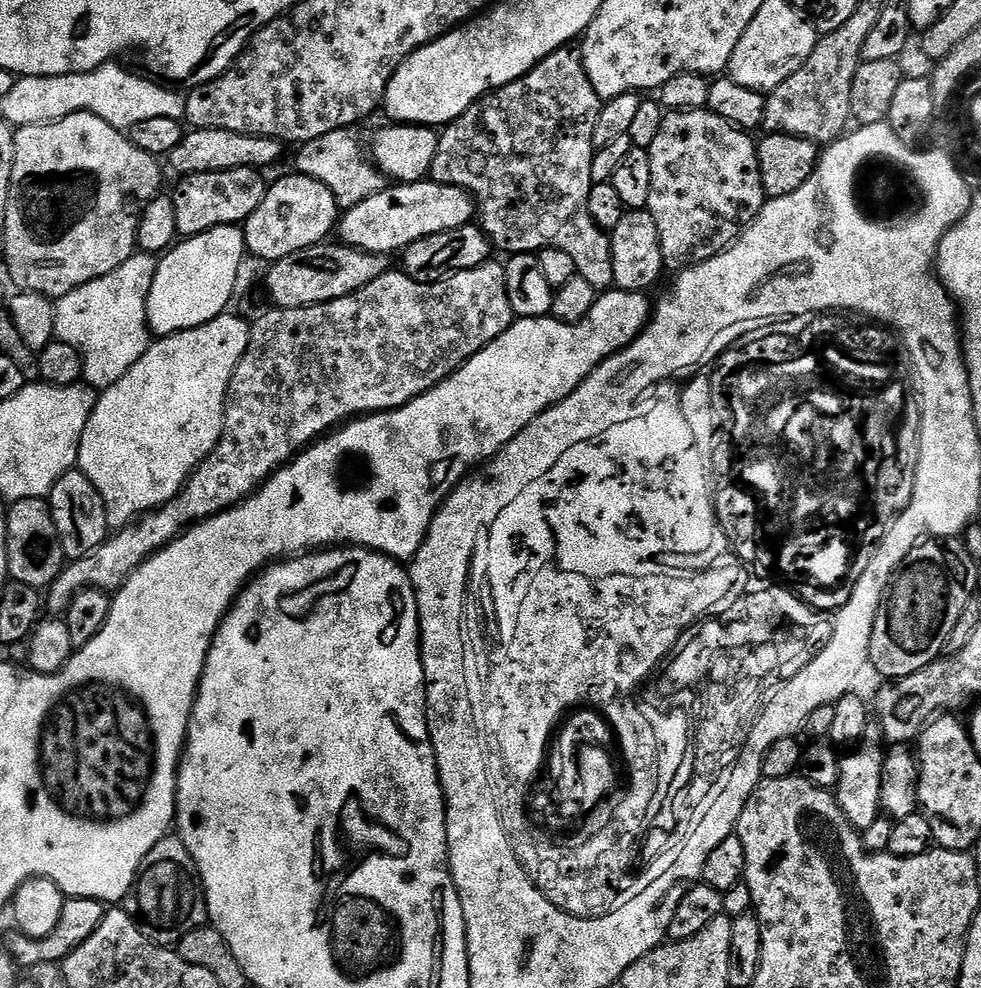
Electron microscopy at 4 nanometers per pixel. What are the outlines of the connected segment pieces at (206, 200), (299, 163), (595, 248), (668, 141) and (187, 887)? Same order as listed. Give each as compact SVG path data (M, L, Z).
M235 168L221 172L203 172L183 177L176 192L171 193L174 202L174 214L178 218L178 233L187 238L208 232L220 224L243 225L245 220L258 210L264 195L268 193L268 184L255 168Z
M352 128L330 130L322 138L314 138L310 142L299 145L296 156L295 171L302 176L309 176L330 190L336 199L336 207L347 210L358 206L366 198L378 194L386 187L386 177L371 159L366 158L366 148L360 145Z
M565 46L554 50L554 54L547 56L541 64L535 64L522 78L510 82L506 86L496 88L480 100L475 100L461 116L452 121L439 133L436 141L436 153L432 163L431 179L437 180L439 184L458 186L472 195L478 213L478 227L488 235L492 241L493 249L500 248L507 254L539 254L544 248L562 250L574 258L577 276L586 278L590 286L598 290L608 290L614 285L614 254L612 253L612 238L605 229L600 228L594 218L590 218L588 203L590 202L590 190L592 189L592 139L594 138L594 126L598 122L598 114L602 107L600 96L590 86L590 78L584 69L584 54L579 47Z
M703 108L693 112L668 112L662 122L662 130L658 130L658 138L647 148L650 154L650 178L652 179L652 189L650 190L650 202L647 211L650 218L654 218L654 226L658 226L658 242L662 242L662 258L665 269L683 270L693 268L696 264L706 262L714 258L719 252L724 252L731 244L744 233L745 228L749 228L766 203L764 187L762 186L762 174L758 170L758 154L756 153L757 141L749 133L735 128L726 118L718 118L718 114L707 111Z
M169 834L142 858L140 869L132 883L132 889L122 901L124 911L130 913L137 926L153 944L175 946L190 930L205 927L209 923L208 903L204 897L204 883L200 881L198 866L194 866L194 858L190 858L190 850L180 841L179 835Z

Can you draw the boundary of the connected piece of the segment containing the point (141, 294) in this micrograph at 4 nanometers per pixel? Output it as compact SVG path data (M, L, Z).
M137 251L118 270L110 270L110 274L94 278L94 282L86 282L86 286L78 286L55 301L55 339L74 346L82 354L84 380L93 389L114 386L146 354L150 343L146 302L150 286L154 286L157 263L155 255Z

